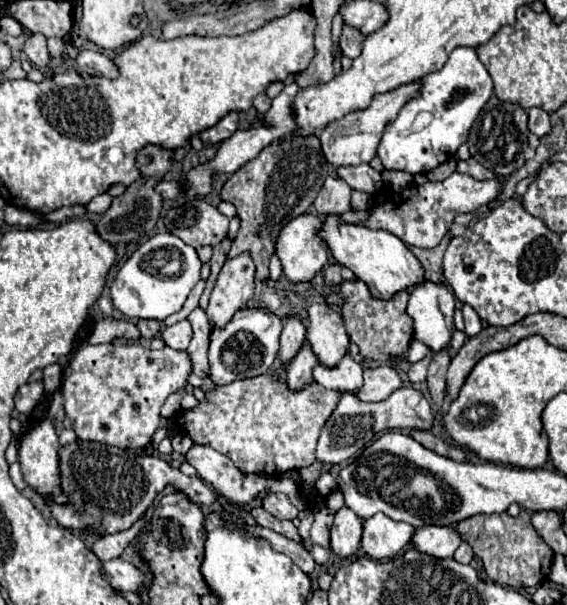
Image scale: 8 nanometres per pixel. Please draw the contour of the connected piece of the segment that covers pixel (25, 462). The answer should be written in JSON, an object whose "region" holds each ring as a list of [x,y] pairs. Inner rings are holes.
{"region":[[[44,419],[38,427],[34,427],[22,441],[18,447],[18,461],[24,473],[24,481],[42,497],[54,503],[66,503],[70,501],[70,497],[66,497],[60,489],[60,461],[58,461],[58,435],[56,429],[52,425],[50,419]]]}

